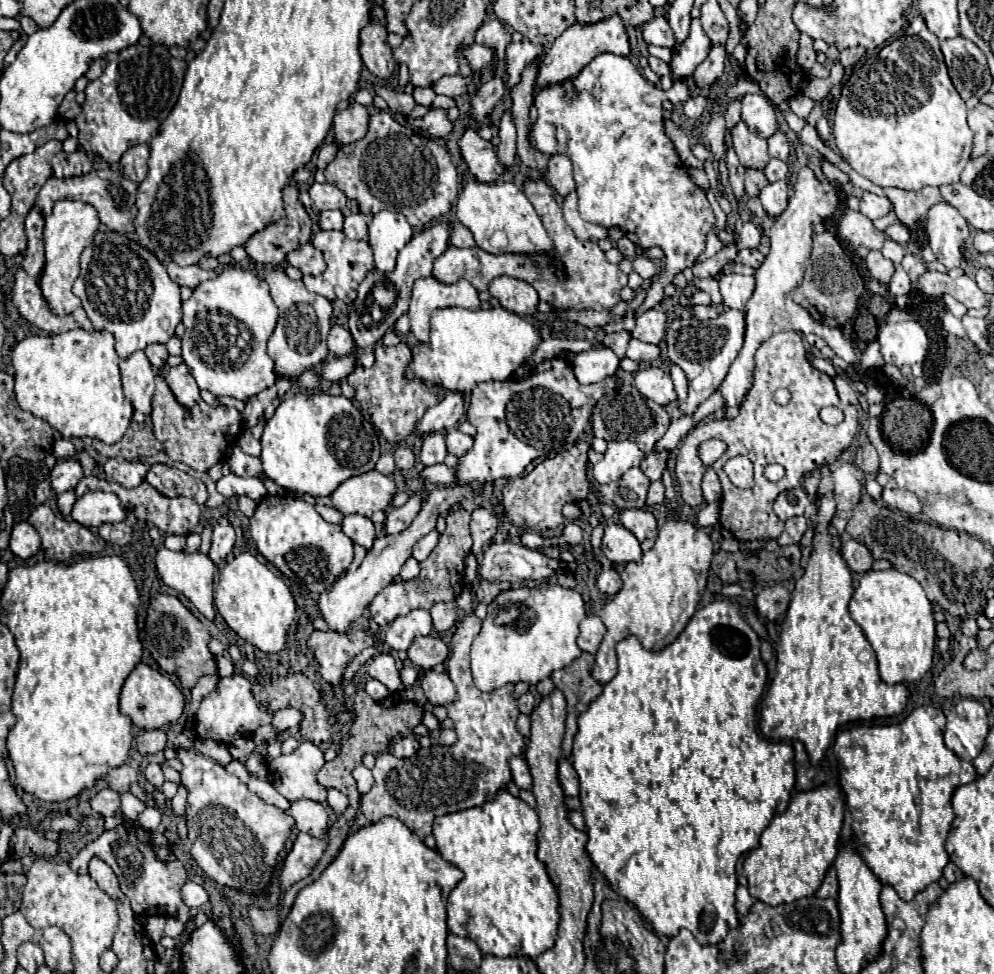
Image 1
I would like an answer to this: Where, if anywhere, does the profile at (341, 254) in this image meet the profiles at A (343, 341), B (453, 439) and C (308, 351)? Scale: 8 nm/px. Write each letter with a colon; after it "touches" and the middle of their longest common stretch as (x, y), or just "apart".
A: apart
B: apart
C: touches (315, 293)

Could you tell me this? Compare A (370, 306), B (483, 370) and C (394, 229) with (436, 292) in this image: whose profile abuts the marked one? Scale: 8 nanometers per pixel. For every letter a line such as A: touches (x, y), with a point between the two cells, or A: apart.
A: touches (412, 289)
B: touches (443, 308)
C: apart

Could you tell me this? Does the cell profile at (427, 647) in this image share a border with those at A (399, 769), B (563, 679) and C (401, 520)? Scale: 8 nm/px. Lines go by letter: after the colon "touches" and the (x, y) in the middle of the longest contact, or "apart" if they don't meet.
A: touches (448, 652)
B: apart
C: apart

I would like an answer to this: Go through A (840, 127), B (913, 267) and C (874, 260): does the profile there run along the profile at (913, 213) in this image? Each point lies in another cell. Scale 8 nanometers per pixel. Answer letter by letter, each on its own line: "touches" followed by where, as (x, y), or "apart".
A: touches (910, 190)
B: apart
C: apart

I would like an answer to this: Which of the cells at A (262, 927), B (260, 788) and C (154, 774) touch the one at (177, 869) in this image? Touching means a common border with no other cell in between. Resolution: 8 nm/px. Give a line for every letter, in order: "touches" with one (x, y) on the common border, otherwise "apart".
A: apart
B: apart
C: apart

